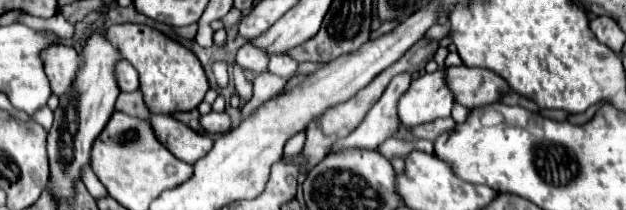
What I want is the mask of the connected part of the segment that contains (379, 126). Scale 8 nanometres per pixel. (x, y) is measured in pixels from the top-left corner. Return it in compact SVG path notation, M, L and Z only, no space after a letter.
M400 73L396 75L378 103L368 111L364 121L344 139L340 139L332 151L344 149L344 147L358 147L358 149L376 149L382 141L392 137L392 133L400 127L398 123L398 113L396 113L396 103L400 95L406 91L410 85L412 75L410 73Z

